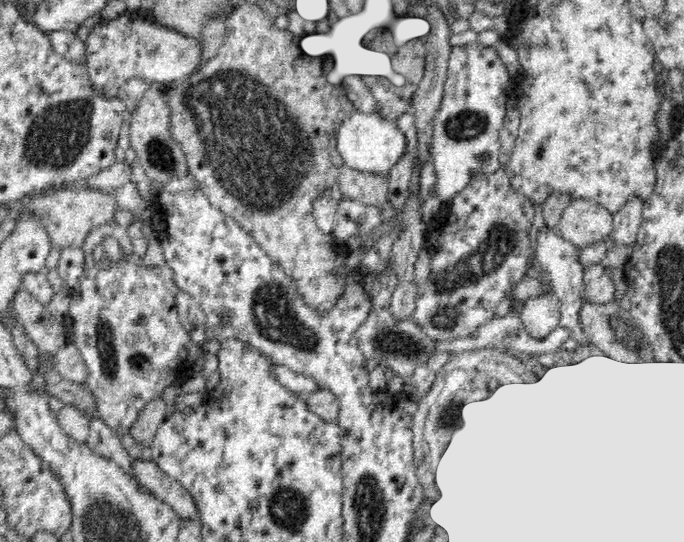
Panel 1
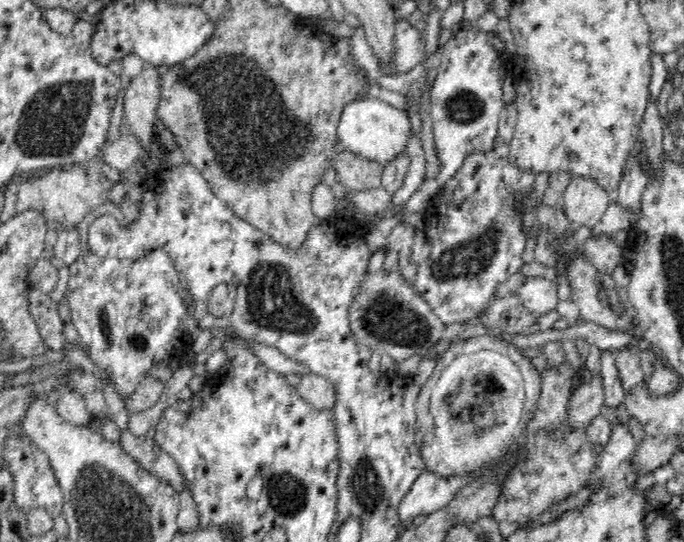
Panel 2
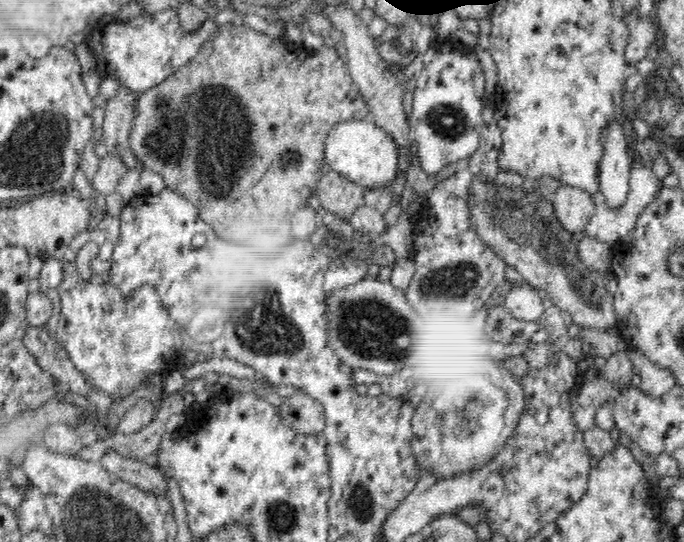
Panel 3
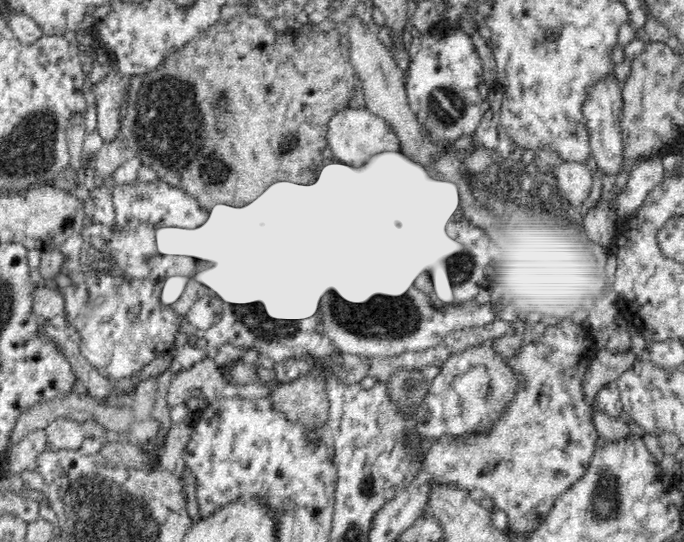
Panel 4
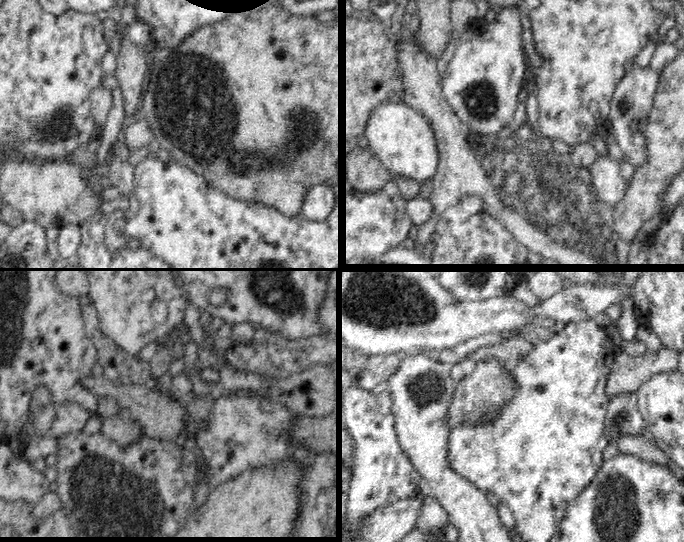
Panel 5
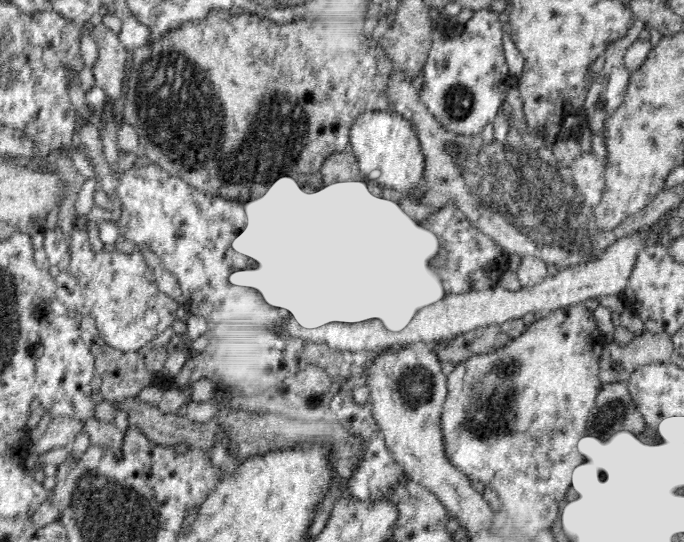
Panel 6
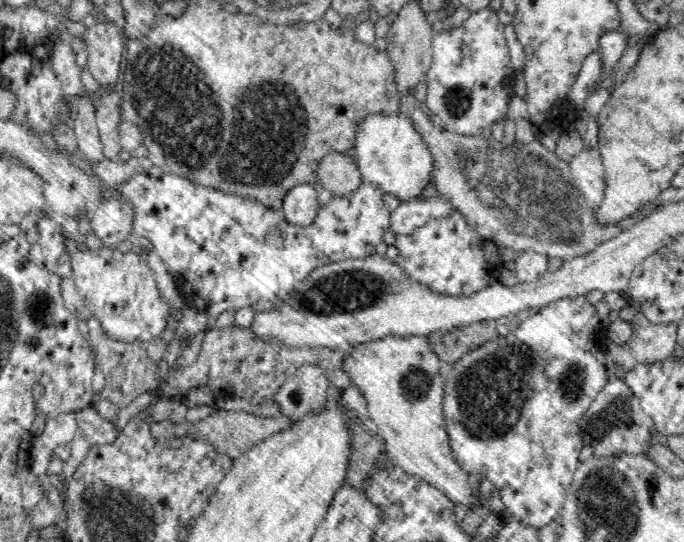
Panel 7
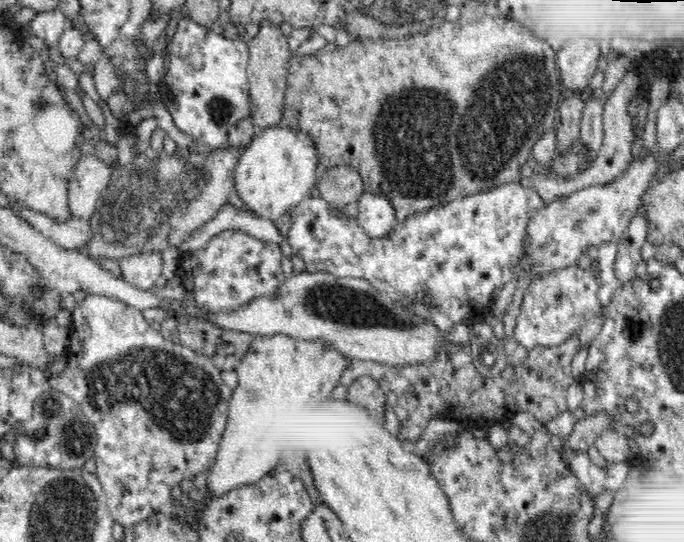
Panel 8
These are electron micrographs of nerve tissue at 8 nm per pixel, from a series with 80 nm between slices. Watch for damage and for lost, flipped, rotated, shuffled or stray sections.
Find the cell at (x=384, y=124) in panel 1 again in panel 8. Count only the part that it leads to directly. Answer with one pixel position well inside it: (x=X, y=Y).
(x=277, y=169)

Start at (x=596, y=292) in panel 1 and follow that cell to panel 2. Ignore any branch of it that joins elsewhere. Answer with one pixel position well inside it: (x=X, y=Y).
(x=601, y=251)

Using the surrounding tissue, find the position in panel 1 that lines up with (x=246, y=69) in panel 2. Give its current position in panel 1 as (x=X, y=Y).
(x=247, y=85)

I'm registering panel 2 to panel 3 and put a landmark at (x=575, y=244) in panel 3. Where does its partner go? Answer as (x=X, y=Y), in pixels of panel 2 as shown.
(x=589, y=233)

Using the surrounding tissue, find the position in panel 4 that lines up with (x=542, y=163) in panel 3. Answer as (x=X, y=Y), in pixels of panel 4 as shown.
(x=541, y=144)

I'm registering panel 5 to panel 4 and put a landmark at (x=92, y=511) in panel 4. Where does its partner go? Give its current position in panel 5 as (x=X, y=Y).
(x=98, y=490)

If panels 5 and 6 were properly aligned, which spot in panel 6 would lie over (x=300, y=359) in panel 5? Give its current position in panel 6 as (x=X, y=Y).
(x=294, y=365)

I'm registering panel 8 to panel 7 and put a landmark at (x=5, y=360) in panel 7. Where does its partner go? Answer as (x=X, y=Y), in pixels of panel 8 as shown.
(x=667, y=378)

